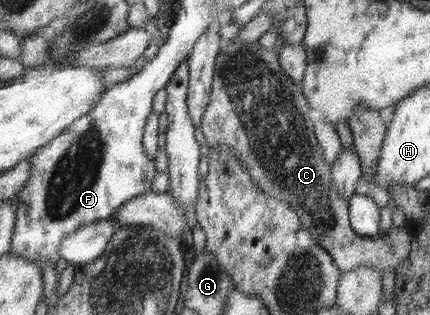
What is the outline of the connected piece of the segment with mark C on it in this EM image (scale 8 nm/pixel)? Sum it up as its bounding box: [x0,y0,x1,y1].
[202,37,413,274]

